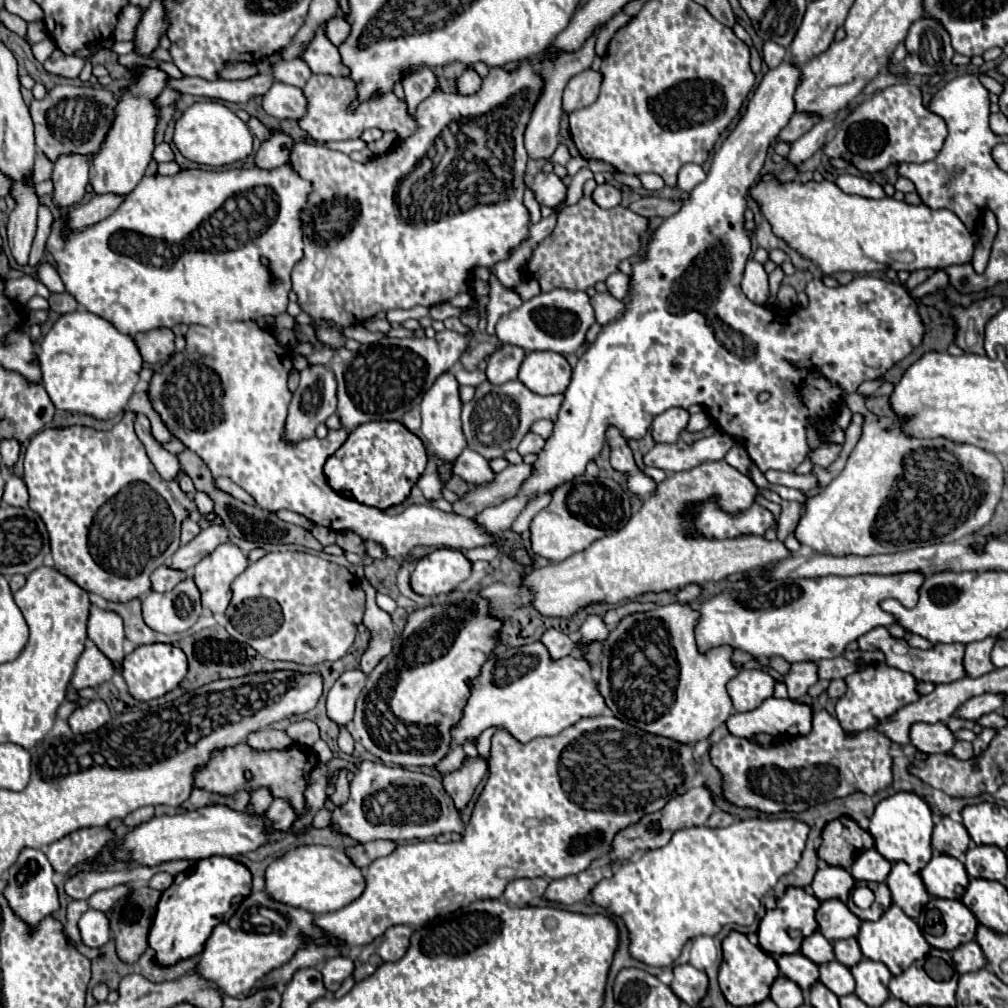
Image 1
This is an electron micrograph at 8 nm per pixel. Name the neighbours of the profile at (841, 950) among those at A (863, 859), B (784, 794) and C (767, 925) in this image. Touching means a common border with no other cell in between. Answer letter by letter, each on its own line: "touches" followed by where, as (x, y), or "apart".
A: apart
B: apart
C: apart

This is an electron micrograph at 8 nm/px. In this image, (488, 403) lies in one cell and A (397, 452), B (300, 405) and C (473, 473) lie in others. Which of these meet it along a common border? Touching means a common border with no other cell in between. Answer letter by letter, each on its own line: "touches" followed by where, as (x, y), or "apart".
A: apart
B: apart
C: touches (478, 452)

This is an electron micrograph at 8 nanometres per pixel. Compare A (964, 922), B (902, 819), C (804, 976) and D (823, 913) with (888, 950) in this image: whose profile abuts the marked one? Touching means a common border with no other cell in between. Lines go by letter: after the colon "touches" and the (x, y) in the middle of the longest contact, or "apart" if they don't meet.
A: touches (922, 934)
B: apart
C: apart
D: touches (859, 929)

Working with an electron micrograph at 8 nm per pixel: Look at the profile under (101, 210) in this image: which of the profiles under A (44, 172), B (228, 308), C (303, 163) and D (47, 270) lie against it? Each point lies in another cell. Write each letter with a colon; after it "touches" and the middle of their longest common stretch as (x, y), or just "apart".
A: apart
B: touches (93, 223)
C: apart
D: apart

